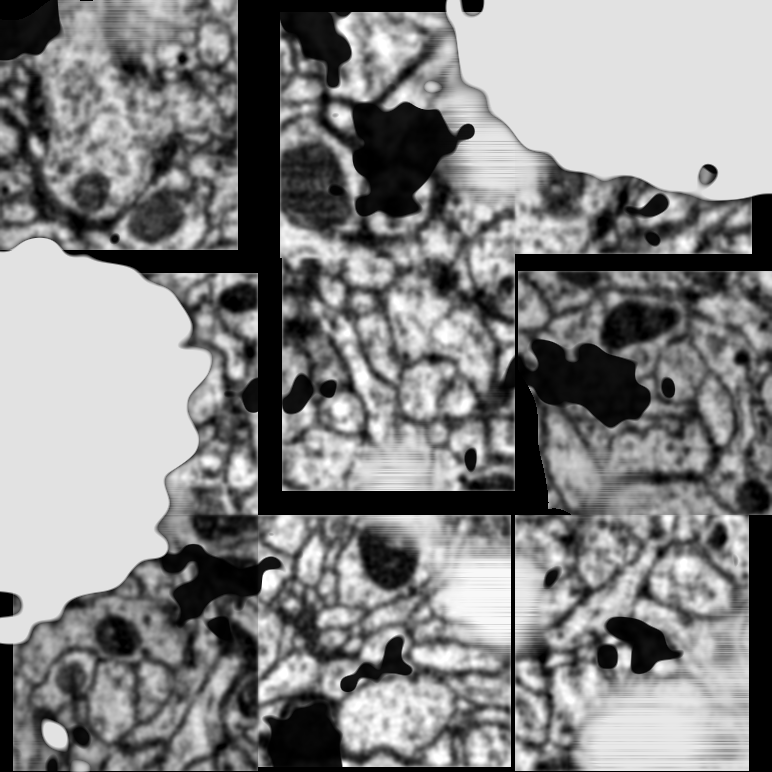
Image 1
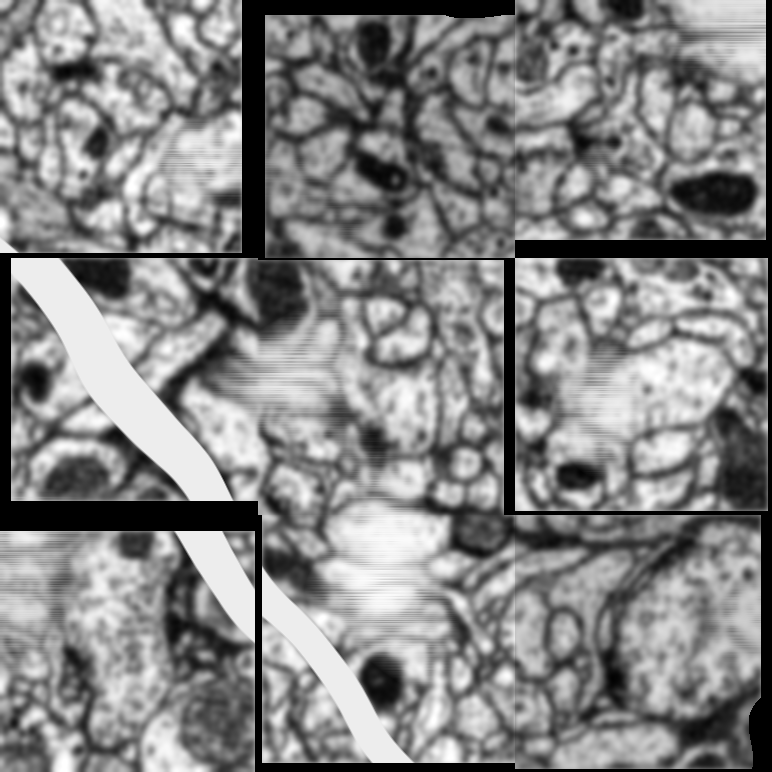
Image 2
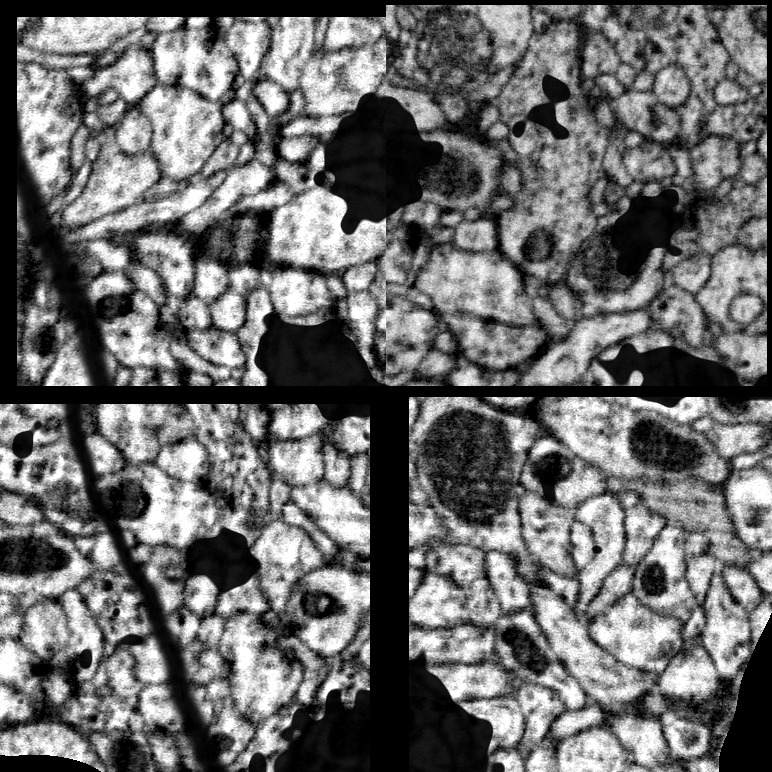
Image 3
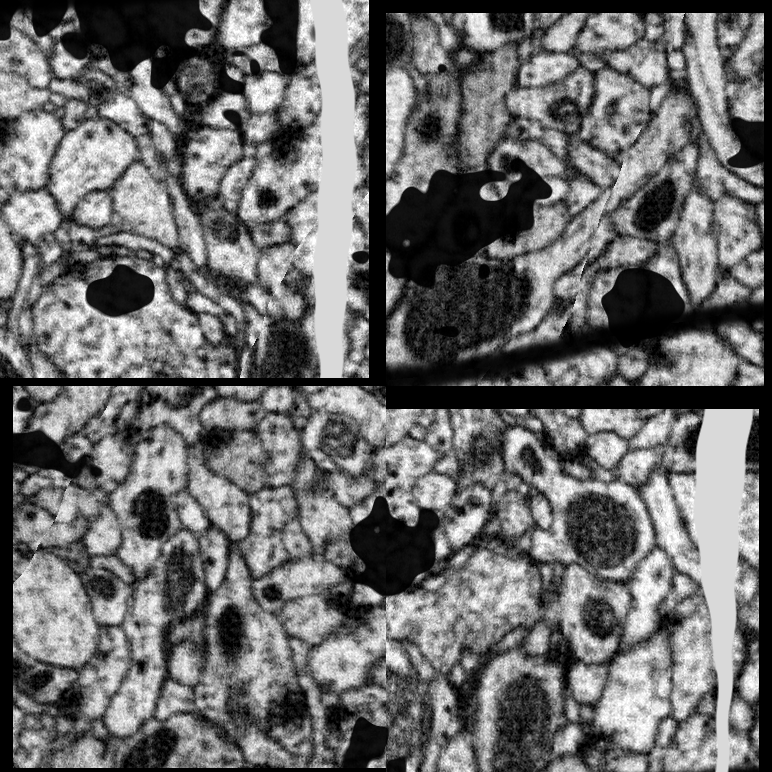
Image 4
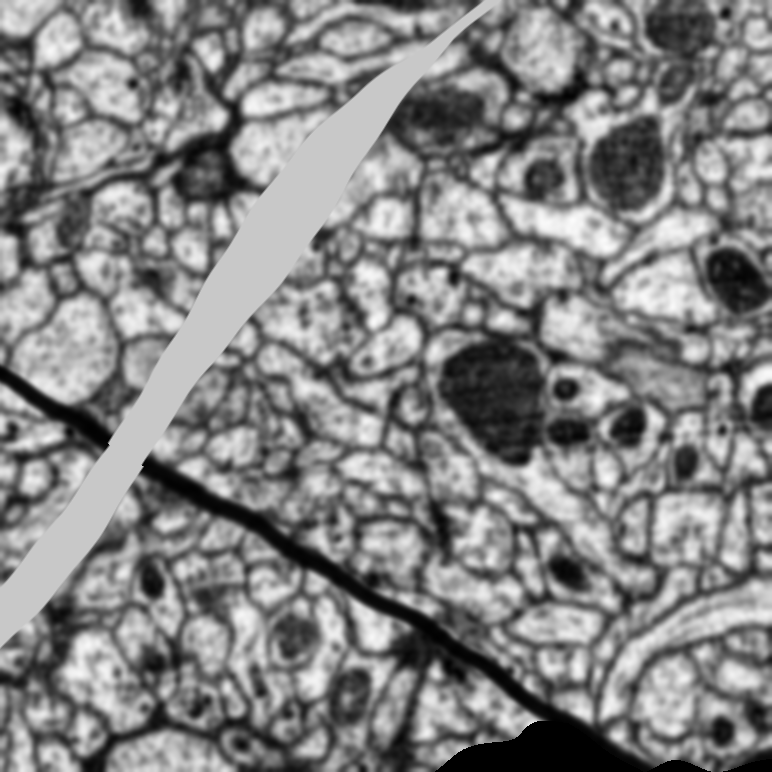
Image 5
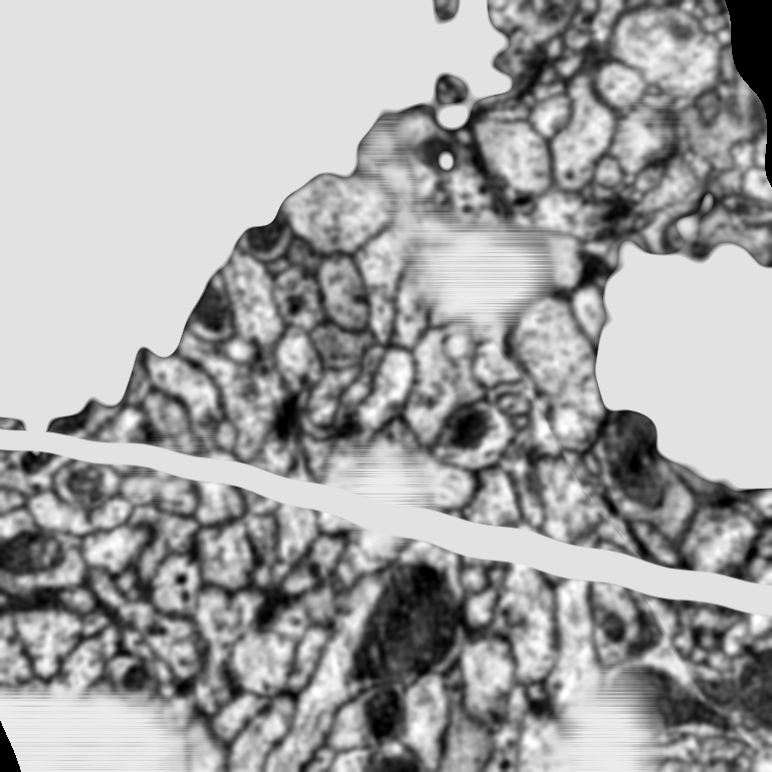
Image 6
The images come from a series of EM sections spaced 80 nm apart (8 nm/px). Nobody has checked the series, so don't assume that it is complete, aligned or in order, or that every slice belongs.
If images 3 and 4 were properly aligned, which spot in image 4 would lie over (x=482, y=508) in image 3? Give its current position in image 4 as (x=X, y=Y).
(x=510, y=296)

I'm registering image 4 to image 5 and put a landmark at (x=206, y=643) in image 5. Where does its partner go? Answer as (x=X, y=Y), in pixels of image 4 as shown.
(x=332, y=535)

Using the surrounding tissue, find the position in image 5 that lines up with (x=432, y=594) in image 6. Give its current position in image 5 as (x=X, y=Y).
(x=476, y=358)

